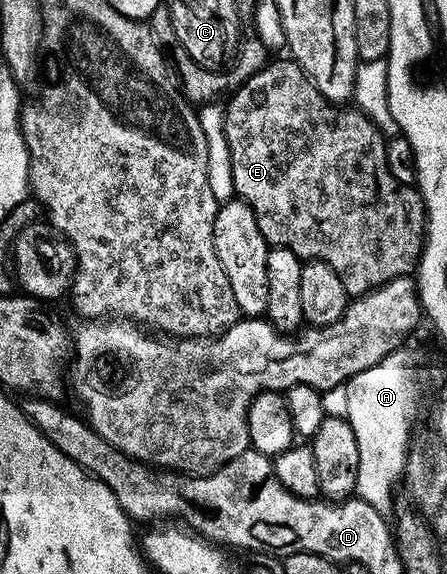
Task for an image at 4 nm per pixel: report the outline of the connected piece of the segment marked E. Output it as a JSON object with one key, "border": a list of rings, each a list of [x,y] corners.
{"border":[[[291,60],[269,61],[268,65],[258,71],[250,81],[245,82],[243,86],[237,86],[228,100],[228,106],[223,107],[224,135],[226,144],[230,148],[230,164],[236,189],[235,197],[252,209],[258,220],[258,228],[269,247],[281,246],[294,252],[302,260],[319,260],[330,264],[330,268],[334,268],[334,272],[338,272],[338,280],[342,280],[342,288],[346,288],[346,292],[350,296],[369,294],[382,284],[395,278],[411,275],[415,271],[424,247],[424,223],[426,221],[424,199],[421,198],[420,191],[415,185],[407,186],[394,180],[394,176],[386,164],[385,135],[380,133],[379,128],[368,119],[363,110],[359,108],[344,110],[348,108],[328,102],[326,96],[322,96],[316,85],[306,76],[304,69]]]}

